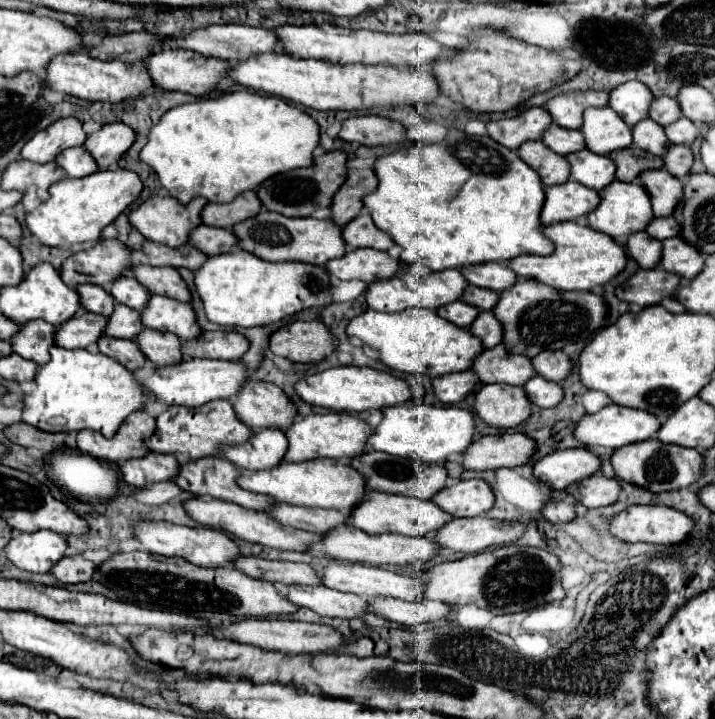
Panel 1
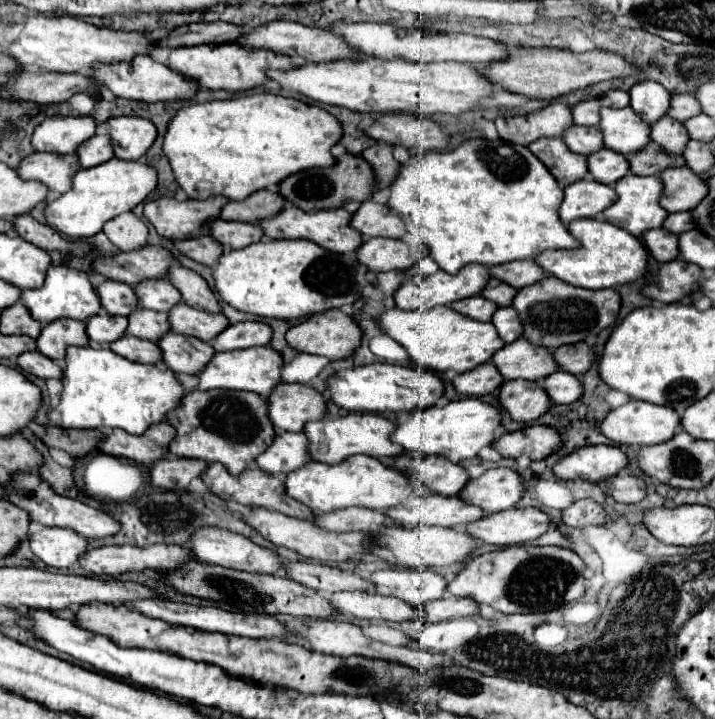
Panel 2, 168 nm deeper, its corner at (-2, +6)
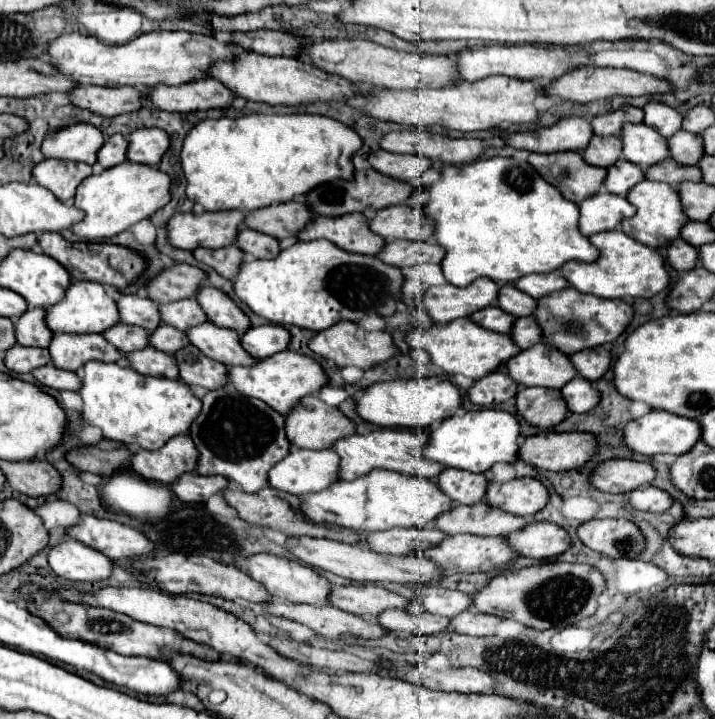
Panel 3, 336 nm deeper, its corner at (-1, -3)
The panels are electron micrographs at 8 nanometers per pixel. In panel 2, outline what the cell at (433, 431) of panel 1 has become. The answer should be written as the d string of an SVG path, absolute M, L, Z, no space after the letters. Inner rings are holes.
M462 398L456 402L448 402L446 406L412 410L406 420L396 420L396 430L392 432L390 440L394 440L394 444L402 446L406 452L436 454L458 464L466 458L474 458L484 446L490 446L494 440L494 430L498 426L500 426L498 408L478 398Z

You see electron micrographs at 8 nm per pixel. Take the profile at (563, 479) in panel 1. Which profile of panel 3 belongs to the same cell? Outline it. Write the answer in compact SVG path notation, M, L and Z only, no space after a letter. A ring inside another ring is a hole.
M609 459L597 465L591 475L591 483L599 491L607 493L631 493L639 487L651 485L657 471L655 467L645 461L631 461L631 459Z

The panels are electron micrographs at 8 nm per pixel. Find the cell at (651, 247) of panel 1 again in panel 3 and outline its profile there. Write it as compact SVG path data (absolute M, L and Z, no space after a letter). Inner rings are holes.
M675 239L667 247L667 261L677 271L691 271L697 265L699 255L697 255L697 249L693 245L685 243L683 239Z

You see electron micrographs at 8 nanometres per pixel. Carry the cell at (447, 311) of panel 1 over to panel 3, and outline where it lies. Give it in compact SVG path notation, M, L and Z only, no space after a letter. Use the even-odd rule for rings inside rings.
M485 307L477 313L473 313L469 319L473 319L481 327L485 327L489 331L495 331L495 333L511 333L513 323L515 323L515 317L501 311L499 307Z

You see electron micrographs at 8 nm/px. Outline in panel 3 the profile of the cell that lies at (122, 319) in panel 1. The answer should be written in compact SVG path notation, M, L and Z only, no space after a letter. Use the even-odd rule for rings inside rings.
M161 323L161 325L157 327L157 331L151 333L151 345L153 345L155 349L161 349L161 351L173 355L173 353L177 353L179 349L183 349L183 347L189 345L189 337L187 337L183 331L175 329L175 327L171 327L171 325Z

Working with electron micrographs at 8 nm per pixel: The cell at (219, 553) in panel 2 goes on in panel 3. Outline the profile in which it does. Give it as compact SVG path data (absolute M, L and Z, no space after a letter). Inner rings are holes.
M259 553L259 555L253 555L249 559L245 557L239 557L237 559L237 567L243 569L245 573L249 573L255 581L263 583L265 589L281 599L281 601L287 601L287 603L309 603L309 605L327 605L329 603L329 591L331 591L331 583L321 577L315 569L311 567L305 567L301 563L295 563L295 561L289 561L289 559L283 559L283 557L277 557L277 555L267 555L267 553Z

